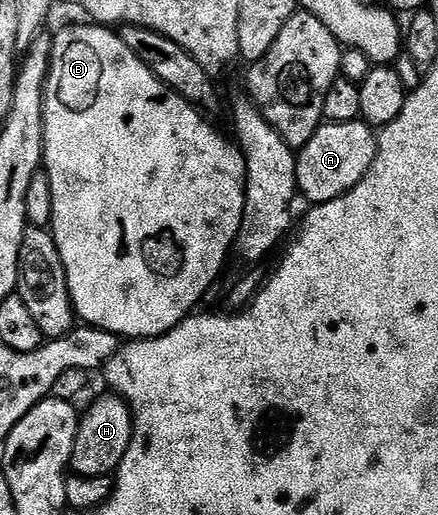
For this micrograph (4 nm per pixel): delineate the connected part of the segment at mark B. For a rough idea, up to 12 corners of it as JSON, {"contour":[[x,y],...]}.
{"contour":[[105,25],[51,39],[51,234],[153,339],[234,250],[245,158]]}

